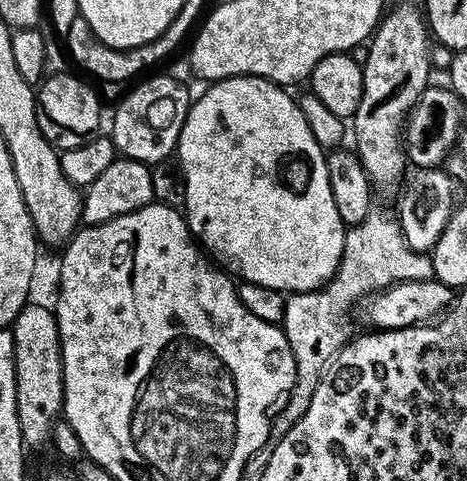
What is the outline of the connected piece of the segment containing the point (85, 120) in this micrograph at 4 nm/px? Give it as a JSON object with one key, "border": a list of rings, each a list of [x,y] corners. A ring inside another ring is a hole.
{"border":[[[51,73],[37,87],[38,96],[38,123],[42,134],[54,145],[55,150],[63,152],[75,150],[79,146],[91,141],[103,129],[102,102],[98,94],[89,86],[89,81],[81,82],[74,74]],[[50,78],[50,79],[49,79]],[[102,126],[102,129],[100,129]]]}

